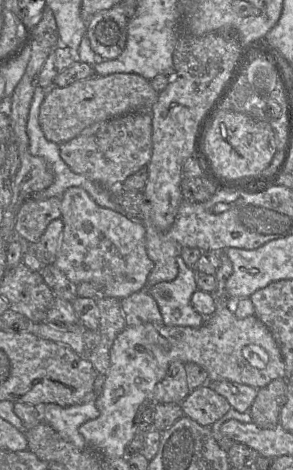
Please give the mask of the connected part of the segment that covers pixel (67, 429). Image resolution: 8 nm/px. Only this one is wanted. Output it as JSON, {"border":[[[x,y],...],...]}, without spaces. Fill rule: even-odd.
{"border":[[[101,374],[97,375],[94,389],[84,398],[83,403],[67,407],[48,403],[40,407],[42,421],[52,426],[63,439],[72,443],[78,449],[88,448],[84,437],[79,432],[79,427],[84,422],[99,416],[100,411],[95,401],[102,392],[105,377]]]}

